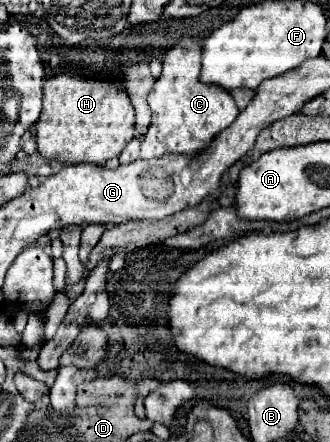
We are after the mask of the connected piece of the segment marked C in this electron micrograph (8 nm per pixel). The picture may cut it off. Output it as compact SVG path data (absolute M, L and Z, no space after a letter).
M182 38L180 44L166 52L164 68L160 80L156 80L154 90L148 96L148 104L152 110L152 124L142 140L140 158L156 158L166 154L200 154L214 140L218 132L228 128L236 116L238 108L224 88L202 84L198 80L200 74L200 56L202 50L194 38Z

